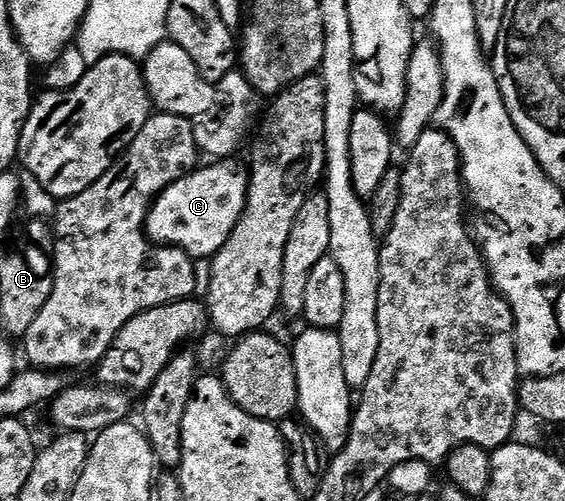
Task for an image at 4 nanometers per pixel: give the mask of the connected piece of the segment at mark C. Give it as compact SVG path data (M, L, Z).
M214 161L211 167L199 166L182 179L178 179L168 189L158 194L146 214L145 233L155 245L178 247L191 259L209 260L228 241L236 221L246 208L246 184L248 175L245 170L237 171L229 167L229 162Z

